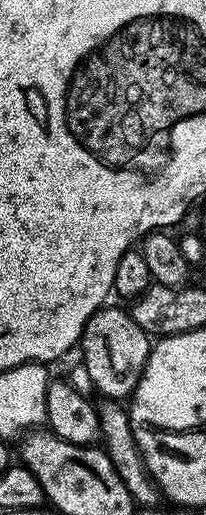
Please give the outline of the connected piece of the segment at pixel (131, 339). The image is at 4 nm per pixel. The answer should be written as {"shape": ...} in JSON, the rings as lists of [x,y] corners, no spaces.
{"shape":[[[101,308],[92,315],[92,319],[84,325],[78,346],[79,349],[84,349],[82,366],[89,372],[91,385],[96,390],[100,389],[109,399],[124,400],[135,391],[136,384],[144,373],[144,365],[148,363],[150,338],[132,319],[127,309],[108,309]]]}

